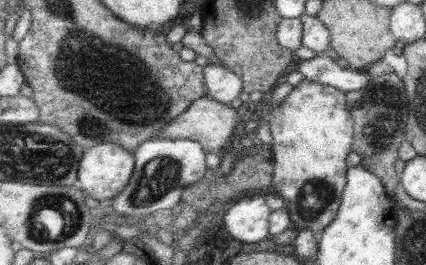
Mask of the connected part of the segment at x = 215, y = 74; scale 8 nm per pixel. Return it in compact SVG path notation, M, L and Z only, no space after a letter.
M209 61L205 66L205 84L208 97L230 104L243 91L242 76L217 61Z

